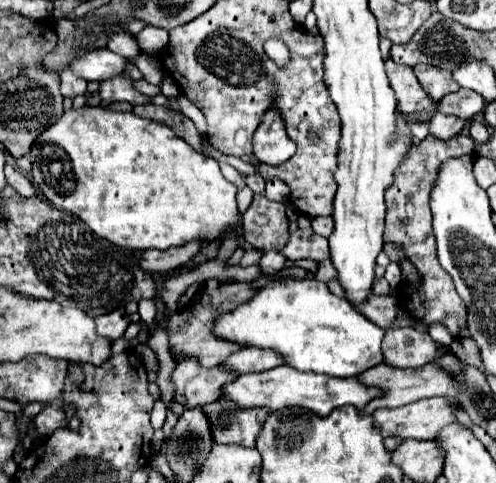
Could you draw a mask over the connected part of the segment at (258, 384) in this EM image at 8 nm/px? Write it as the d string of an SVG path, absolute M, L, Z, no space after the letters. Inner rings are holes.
M279 366L273 370L257 372L257 374L243 374L237 380L229 382L223 390L223 396L233 400L239 408L267 408L269 412L277 412L289 406L301 406L313 410L319 416L331 414L331 410L341 408L345 404L365 408L371 398L379 398L383 392L375 386L363 386L359 378L331 378L327 374L315 372L299 372L291 366Z

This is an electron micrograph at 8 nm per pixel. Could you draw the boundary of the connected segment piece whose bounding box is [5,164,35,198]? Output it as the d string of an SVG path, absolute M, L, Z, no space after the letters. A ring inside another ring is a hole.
M5 166L5 178L7 178L7 184L13 186L23 198L31 198L35 196L35 186L29 182L29 178L25 178L17 168L13 166Z

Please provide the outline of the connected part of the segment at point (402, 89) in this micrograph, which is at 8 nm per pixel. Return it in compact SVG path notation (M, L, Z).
M393 60L385 62L387 68L387 76L389 76L389 84L395 90L397 96L397 106L401 112L411 114L411 112L435 112L439 102L433 102L431 96L427 96L427 92L423 92L423 88L419 86L413 68L403 66L403 64L395 64Z

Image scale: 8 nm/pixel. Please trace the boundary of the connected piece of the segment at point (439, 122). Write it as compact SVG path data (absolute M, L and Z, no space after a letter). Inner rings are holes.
M437 112L429 124L431 124L431 134L435 134L441 140L449 140L461 134L465 128L465 120L451 114L441 114L441 112Z

